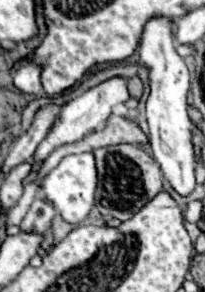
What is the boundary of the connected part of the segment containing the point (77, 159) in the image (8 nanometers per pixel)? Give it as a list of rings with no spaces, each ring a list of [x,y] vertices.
[[[92,152],[70,154],[70,156],[64,156],[60,164],[42,178],[40,196],[56,208],[56,212],[62,216],[64,222],[80,224],[82,220],[88,218],[90,210],[94,208],[96,182],[98,182],[98,176],[96,176],[96,166],[94,166],[94,154]]]

